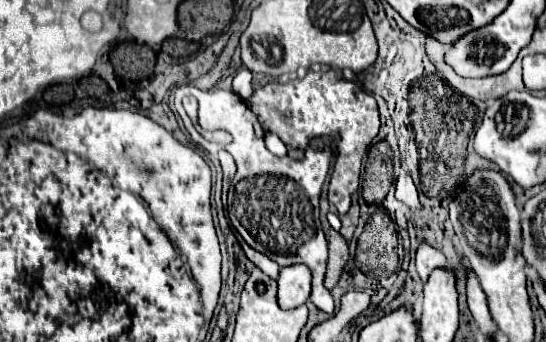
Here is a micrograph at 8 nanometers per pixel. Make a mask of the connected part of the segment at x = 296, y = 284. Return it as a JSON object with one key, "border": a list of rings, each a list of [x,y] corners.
{"border":[[[305,265],[283,267],[277,283],[279,283],[277,299],[281,309],[295,309],[307,303],[311,295],[311,271]]]}

